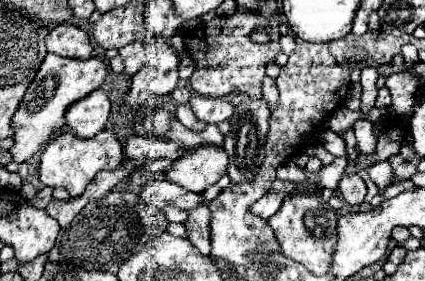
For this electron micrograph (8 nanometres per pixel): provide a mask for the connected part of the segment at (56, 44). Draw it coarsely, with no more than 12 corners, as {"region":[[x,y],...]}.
{"region":[[71,23],[53,27],[47,51],[89,59],[89,35]]}

